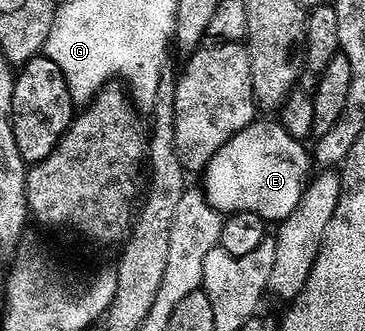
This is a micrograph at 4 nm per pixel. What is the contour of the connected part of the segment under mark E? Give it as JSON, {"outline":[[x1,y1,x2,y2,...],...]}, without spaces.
{"outline":[[277,121,250,123,215,154,202,176,202,190,211,206,224,216,257,213,268,224,278,225,301,205,301,197,313,178,313,155,303,147]]}

